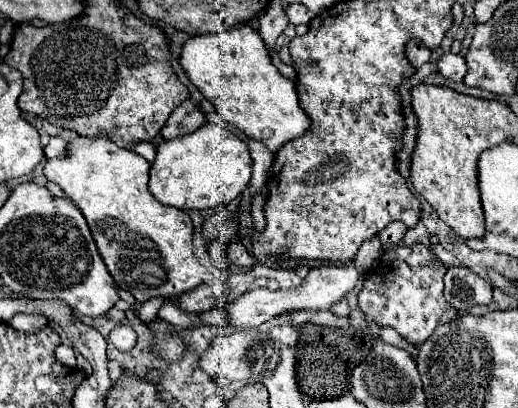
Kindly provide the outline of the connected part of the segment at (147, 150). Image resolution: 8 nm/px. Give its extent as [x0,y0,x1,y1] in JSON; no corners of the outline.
[132,143,156,163]

